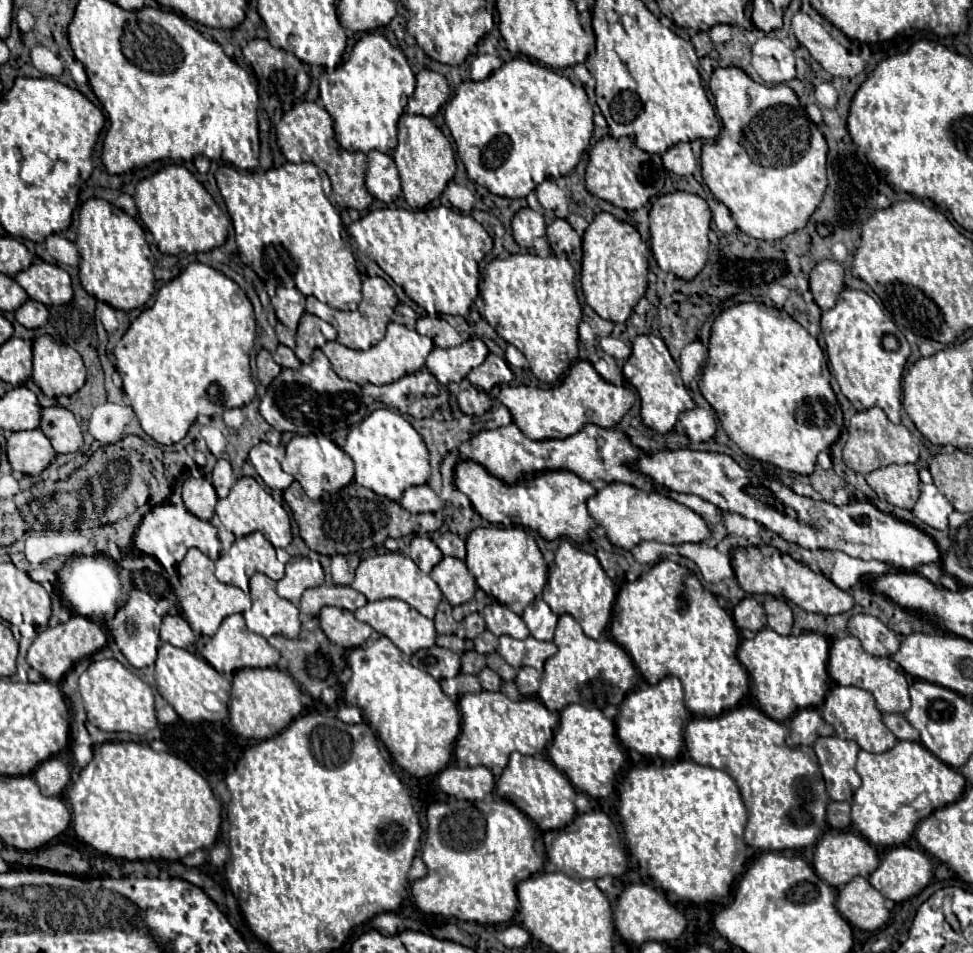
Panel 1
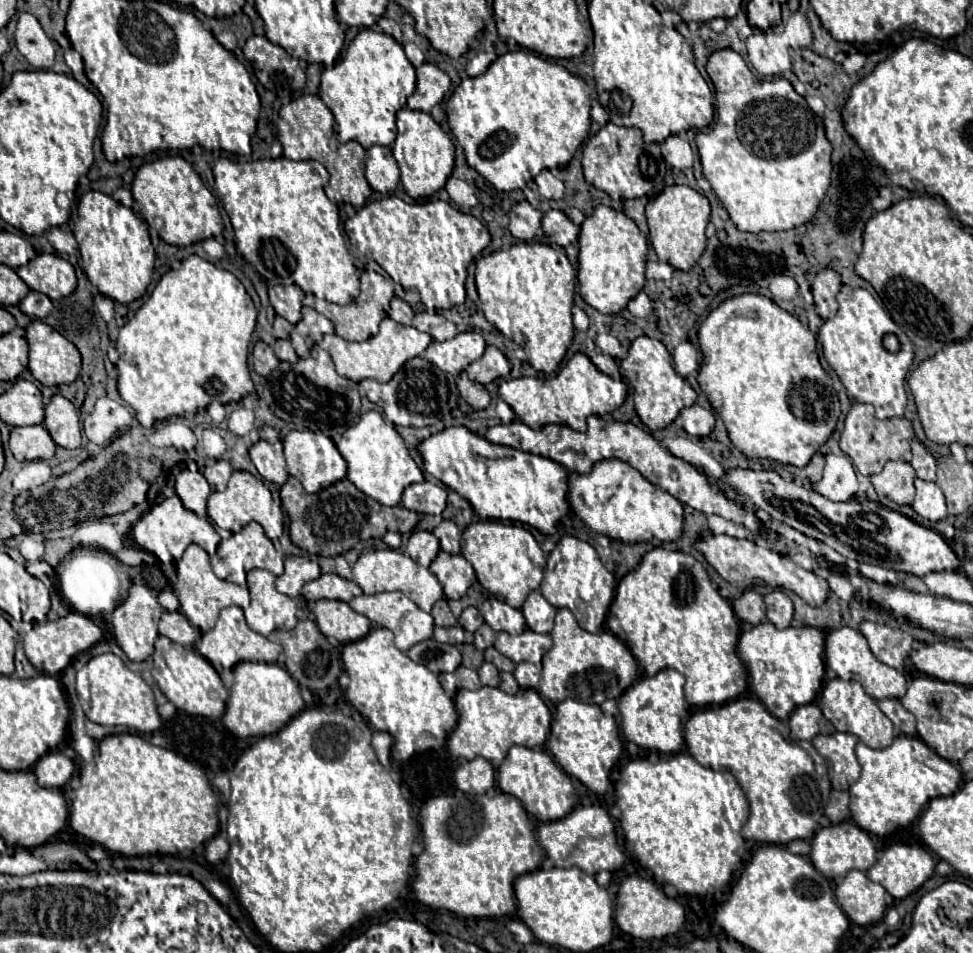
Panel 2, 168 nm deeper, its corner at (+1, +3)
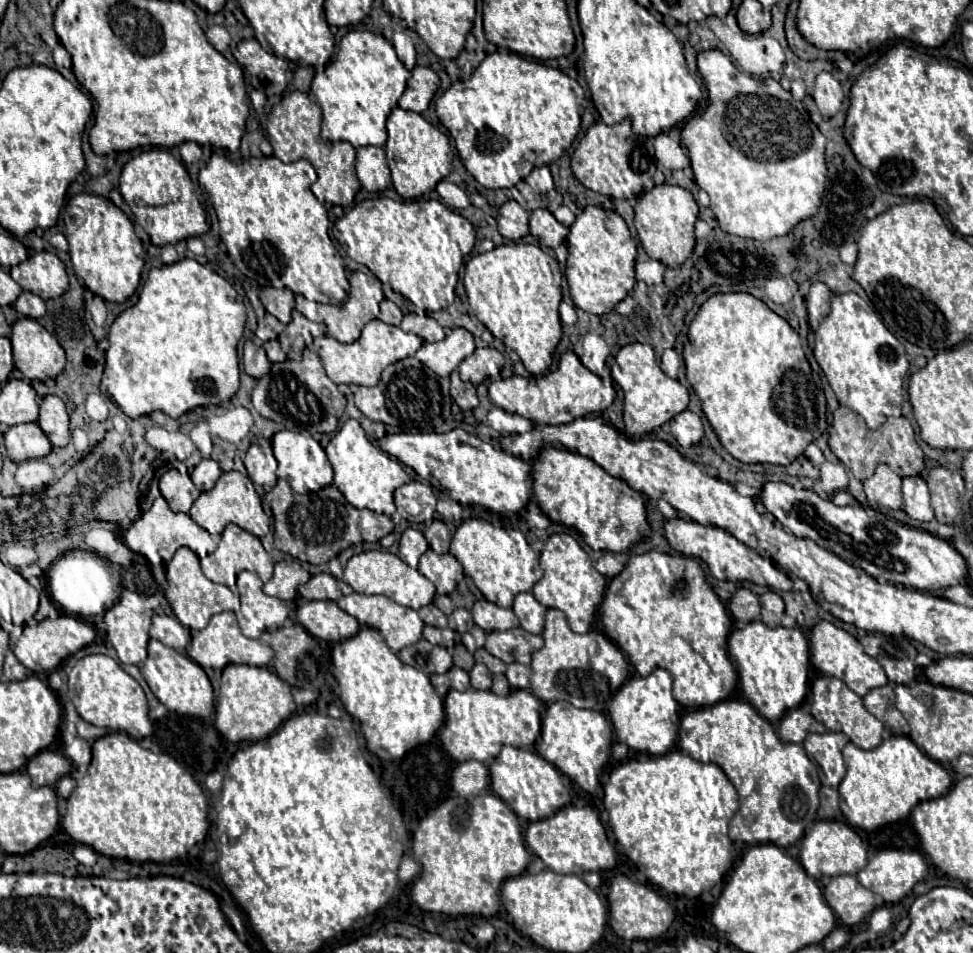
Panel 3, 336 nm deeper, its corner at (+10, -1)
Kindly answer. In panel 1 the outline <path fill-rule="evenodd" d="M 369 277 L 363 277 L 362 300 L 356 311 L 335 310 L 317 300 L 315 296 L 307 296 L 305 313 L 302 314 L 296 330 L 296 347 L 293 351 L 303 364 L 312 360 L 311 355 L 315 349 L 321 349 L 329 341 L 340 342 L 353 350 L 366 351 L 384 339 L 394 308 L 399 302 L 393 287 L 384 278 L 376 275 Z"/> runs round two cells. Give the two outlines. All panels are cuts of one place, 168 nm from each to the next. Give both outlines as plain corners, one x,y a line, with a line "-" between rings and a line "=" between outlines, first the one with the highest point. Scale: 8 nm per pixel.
369,275
369,277
363,277
362,300
356,311
335,310
324,304
324,302
317,300
315,296
307,296
305,311
315,314
318,318
331,324
338,332
337,342
347,346
347,348
353,348
353,350
366,351
380,342
380,340
383,340
394,308
399,304
398,298
396,298
397,295
392,289
393,287
384,278
376,275
=
307,311
302,314
296,332
296,347
293,352
303,364
312,360
311,355
315,349
321,349
326,342
337,341
338,338
338,332
331,324

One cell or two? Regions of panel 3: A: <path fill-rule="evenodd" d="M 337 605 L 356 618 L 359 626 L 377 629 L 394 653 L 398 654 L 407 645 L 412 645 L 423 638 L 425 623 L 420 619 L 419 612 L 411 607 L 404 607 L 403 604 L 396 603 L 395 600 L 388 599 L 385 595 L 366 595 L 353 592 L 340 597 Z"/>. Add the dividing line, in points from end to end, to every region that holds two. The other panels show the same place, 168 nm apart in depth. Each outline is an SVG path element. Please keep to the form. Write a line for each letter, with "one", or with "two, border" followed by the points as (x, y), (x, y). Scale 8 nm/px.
A: one

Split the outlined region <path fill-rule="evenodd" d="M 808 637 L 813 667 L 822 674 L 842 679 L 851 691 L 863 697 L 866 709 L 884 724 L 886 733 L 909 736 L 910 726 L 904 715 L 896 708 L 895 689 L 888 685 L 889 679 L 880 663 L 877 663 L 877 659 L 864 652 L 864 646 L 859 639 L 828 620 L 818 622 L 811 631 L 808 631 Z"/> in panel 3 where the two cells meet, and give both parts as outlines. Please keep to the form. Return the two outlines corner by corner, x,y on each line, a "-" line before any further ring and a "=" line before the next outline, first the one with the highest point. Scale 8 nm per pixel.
823,620
808,631
808,637
811,665
822,674
842,679
856,695
864,698
868,691
888,684
889,679
877,659
866,654
860,640
845,629
=
886,684
868,691
863,702
869,713
884,724
886,733
909,736
910,726
904,715
896,708
895,689
891,685

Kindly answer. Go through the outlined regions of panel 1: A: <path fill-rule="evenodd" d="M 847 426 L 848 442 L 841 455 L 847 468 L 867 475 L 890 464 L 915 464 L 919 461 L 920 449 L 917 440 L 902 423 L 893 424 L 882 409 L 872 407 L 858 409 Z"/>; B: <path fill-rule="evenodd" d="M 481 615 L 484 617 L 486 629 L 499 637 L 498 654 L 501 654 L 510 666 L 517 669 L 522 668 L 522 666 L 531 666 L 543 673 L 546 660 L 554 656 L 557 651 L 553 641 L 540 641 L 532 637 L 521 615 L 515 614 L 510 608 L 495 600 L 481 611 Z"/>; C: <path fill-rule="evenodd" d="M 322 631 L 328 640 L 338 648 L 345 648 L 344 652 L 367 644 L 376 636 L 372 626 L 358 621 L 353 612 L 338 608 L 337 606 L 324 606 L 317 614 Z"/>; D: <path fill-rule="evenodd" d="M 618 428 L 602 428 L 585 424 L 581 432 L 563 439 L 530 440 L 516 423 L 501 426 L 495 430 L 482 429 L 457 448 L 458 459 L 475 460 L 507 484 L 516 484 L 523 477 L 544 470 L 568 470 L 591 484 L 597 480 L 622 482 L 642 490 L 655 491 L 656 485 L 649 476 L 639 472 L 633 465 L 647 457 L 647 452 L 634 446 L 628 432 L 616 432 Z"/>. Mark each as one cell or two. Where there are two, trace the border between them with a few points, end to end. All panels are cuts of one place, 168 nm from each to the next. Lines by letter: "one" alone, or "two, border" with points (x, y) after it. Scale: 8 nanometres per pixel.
A: one
B: two, border (530, 636), (517, 638), (503, 634), (499, 637)
C: one
D: one

